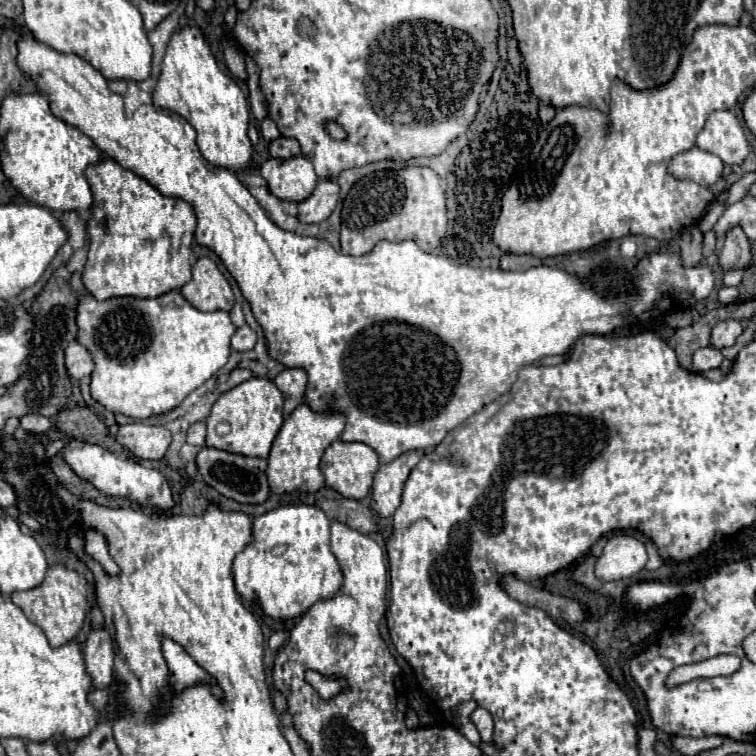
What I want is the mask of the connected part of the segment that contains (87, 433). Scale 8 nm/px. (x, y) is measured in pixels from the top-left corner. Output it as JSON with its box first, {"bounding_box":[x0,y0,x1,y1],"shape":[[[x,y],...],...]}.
{"bounding_box":[56,407,132,459],"shape":[[[76,407],[76,409],[64,409],[56,417],[58,427],[64,431],[66,437],[74,437],[86,443],[96,443],[120,457],[132,459],[132,455],[116,443],[116,437],[110,435],[106,423],[88,407]]]}

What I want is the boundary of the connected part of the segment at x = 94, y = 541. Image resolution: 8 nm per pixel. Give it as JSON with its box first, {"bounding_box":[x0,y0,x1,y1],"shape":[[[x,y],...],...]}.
{"bounding_box":[82,531,118,575],"shape":[[[84,531],[82,537],[86,539],[86,547],[84,547],[86,553],[88,553],[90,557],[94,557],[94,559],[106,569],[106,573],[116,575],[116,573],[118,573],[118,565],[116,565],[114,559],[108,555],[104,537],[102,537],[98,531]]]}

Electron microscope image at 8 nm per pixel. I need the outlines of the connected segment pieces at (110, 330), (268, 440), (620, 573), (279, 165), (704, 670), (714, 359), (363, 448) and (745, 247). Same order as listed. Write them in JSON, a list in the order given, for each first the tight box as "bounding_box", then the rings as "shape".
[{"bounding_box":[76,291,236,419],"shape":[[[170,291],[156,299],[114,297],[108,301],[96,301],[92,295],[86,295],[82,301],[78,301],[76,313],[78,341],[92,353],[96,363],[90,383],[92,397],[108,411],[134,419],[148,419],[152,415],[166,413],[178,407],[186,395],[206,383],[228,361],[230,337],[236,331],[228,311],[198,311],[182,297],[180,291]]]},{"bounding_box":[206,379,284,459],"shape":[[[248,379],[238,387],[226,391],[212,407],[210,417],[206,419],[208,435],[206,447],[216,447],[228,453],[246,455],[246,457],[260,457],[268,459],[272,441],[282,427],[284,421],[284,395],[270,379]]]},{"bounding_box":[594,533,646,581],"shape":[[[619,533],[608,539],[594,573],[600,581],[620,581],[642,571],[646,561],[644,543],[628,533]]]},{"bounding_box":[262,155,318,201],"shape":[[[302,155],[292,159],[268,159],[262,165],[262,177],[270,193],[286,201],[304,201],[318,183],[318,175],[310,159]]]},{"bounding_box":[668,655,740,687],"shape":[[[718,655],[712,659],[706,659],[702,663],[682,665],[668,675],[668,687],[678,687],[680,681],[676,677],[684,677],[684,683],[698,679],[698,677],[718,677],[718,675],[732,675],[740,669],[740,659],[736,655]]]},{"bounding_box":[692,347,722,371],"shape":[[[700,347],[700,351],[696,351],[696,355],[692,357],[692,365],[694,371],[708,371],[714,367],[720,367],[722,363],[722,353],[714,347]]]},{"bounding_box":[320,441,380,499],"shape":[[[334,441],[320,463],[326,485],[350,499],[364,499],[380,467],[378,453],[364,443]]]},{"bounding_box":[720,225,752,271],"shape":[[[736,225],[726,233],[724,247],[722,247],[722,253],[720,253],[720,265],[722,265],[724,271],[728,271],[732,267],[746,269],[750,265],[750,259],[752,259],[750,241],[744,235],[744,231]]]}]

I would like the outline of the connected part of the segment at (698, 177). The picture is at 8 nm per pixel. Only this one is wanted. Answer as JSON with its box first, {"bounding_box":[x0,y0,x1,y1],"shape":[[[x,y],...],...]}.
{"bounding_box":[668,147,724,187],"shape":[[[698,147],[676,155],[668,167],[668,171],[674,177],[688,179],[688,181],[700,183],[704,187],[714,185],[718,181],[718,177],[722,175],[722,169],[724,169],[724,163],[716,155],[706,153]]]}

